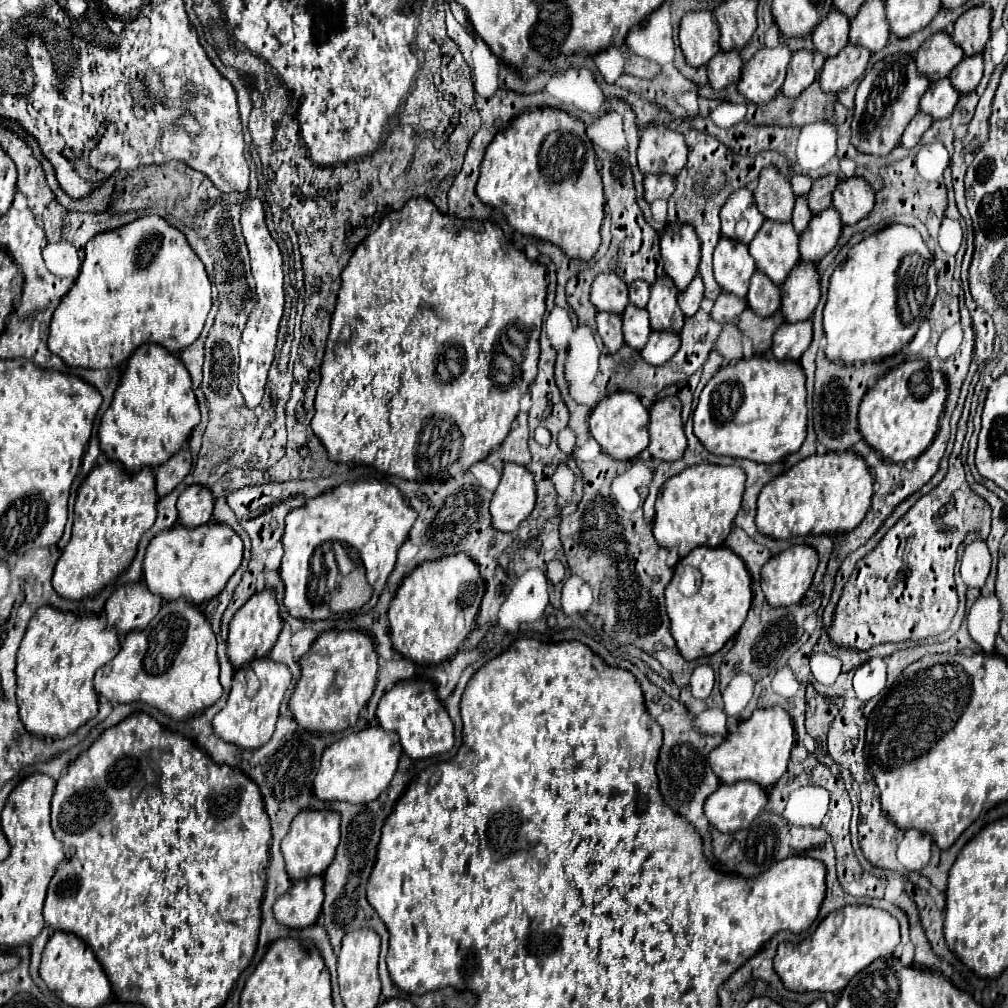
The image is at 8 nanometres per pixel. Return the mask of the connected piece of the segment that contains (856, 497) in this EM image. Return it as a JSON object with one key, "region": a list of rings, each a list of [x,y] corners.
{"region":[[[852,450],[842,454],[808,456],[762,488],[756,510],[758,532],[780,540],[808,534],[850,532],[870,510],[874,494],[872,484],[874,480],[868,464]]]}

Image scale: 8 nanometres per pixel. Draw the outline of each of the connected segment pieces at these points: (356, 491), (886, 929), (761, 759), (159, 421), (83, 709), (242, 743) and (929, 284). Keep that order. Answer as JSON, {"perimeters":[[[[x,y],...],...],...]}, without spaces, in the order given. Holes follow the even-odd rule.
{"perimeters":[[[[354,480],[338,488],[308,500],[302,508],[286,516],[286,532],[282,538],[284,558],[280,576],[286,586],[284,606],[290,616],[302,620],[324,620],[328,618],[328,598],[324,582],[342,578],[342,560],[350,564],[364,564],[366,580],[372,586],[372,598],[356,614],[368,612],[388,576],[396,564],[396,552],[408,538],[408,532],[416,520],[414,508],[404,500],[400,490],[390,482],[378,480]]],[[[844,906],[826,916],[812,936],[800,944],[782,942],[774,956],[774,970],[784,988],[794,992],[842,992],[852,976],[874,960],[890,956],[900,944],[898,920],[874,906]]],[[[758,708],[752,712],[752,716],[738,724],[736,732],[728,734],[728,738],[710,752],[710,768],[724,784],[734,784],[740,780],[750,780],[760,786],[772,786],[778,782],[778,778],[786,772],[790,750],[796,744],[796,732],[790,714],[780,708]]],[[[142,344],[130,356],[114,400],[102,418],[98,430],[100,448],[128,472],[138,472],[144,466],[158,468],[184,446],[198,422],[198,402],[182,360],[166,352],[160,344]]],[[[38,608],[16,654],[16,698],[26,730],[38,738],[66,738],[92,720],[98,714],[94,674],[118,652],[118,634],[102,616]]],[[[260,658],[254,660],[252,664],[244,666],[235,671],[234,680],[232,680],[232,690],[228,694],[228,702],[226,706],[214,716],[214,734],[230,744],[236,744],[240,748],[260,748],[262,744],[266,744],[266,740],[270,740],[276,720],[278,720],[278,708],[280,702],[290,686],[292,674],[290,668],[286,668],[286,664],[278,664],[270,658]],[[247,670],[256,672],[256,676],[260,678],[260,690],[254,698],[246,698],[247,691]]],[[[892,224],[880,232],[870,234],[860,244],[852,246],[844,264],[840,264],[830,276],[828,296],[824,306],[824,354],[832,362],[856,364],[868,360],[882,360],[898,354],[916,334],[920,324],[930,314],[936,296],[936,268],[928,246],[920,232],[906,224]]]]}

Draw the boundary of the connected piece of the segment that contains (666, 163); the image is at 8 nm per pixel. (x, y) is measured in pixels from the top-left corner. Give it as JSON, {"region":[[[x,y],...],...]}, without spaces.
{"region":[[[652,124],[640,134],[638,168],[642,174],[668,174],[676,178],[688,162],[686,154],[688,146],[676,130]]]}

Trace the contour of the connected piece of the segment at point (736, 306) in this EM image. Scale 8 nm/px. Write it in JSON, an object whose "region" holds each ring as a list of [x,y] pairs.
{"region":[[[722,292],[722,294],[716,298],[710,316],[712,316],[712,320],[716,320],[718,324],[728,324],[728,322],[732,322],[734,316],[738,316],[738,312],[742,312],[744,308],[746,308],[746,302],[744,302],[744,300],[738,300],[738,296],[734,296],[734,294]]]}

